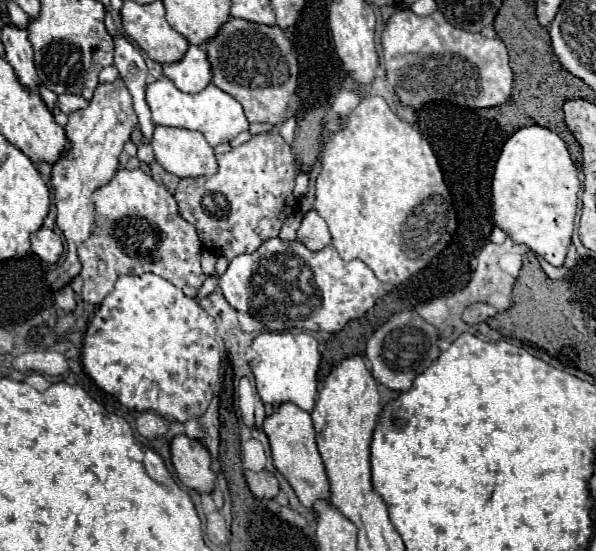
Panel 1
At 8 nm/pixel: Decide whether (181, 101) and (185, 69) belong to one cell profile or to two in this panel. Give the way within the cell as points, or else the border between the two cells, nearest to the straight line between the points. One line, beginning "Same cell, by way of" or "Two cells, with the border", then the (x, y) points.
Two cells, with the border (162, 76), (168, 77), (178, 90), (188, 94), (203, 92), (212, 83)

